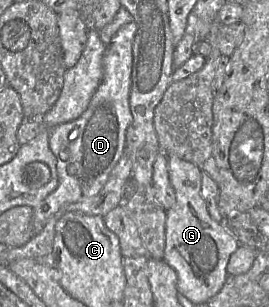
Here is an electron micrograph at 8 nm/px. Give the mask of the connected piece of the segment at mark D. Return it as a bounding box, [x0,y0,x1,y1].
[33,21,136,234]

